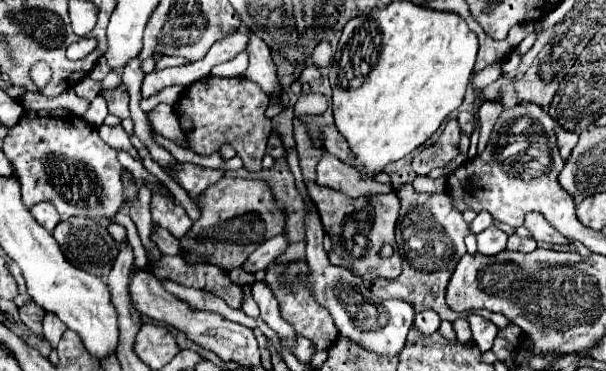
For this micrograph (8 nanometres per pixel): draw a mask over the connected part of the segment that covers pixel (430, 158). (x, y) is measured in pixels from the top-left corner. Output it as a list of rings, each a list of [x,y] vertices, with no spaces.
[[[450,118],[444,126],[444,132],[440,134],[438,142],[430,148],[424,148],[418,152],[412,160],[412,168],[416,174],[428,174],[432,168],[442,168],[450,160],[458,156],[458,142],[460,142],[460,126],[456,118]]]

